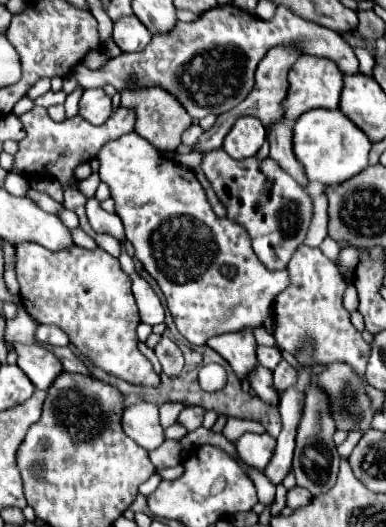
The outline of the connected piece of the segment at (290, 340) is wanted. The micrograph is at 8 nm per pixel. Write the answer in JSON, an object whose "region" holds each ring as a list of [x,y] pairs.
{"region":[[[303,244],[295,250],[287,270],[289,286],[277,296],[273,306],[277,318],[277,344],[289,354],[295,354],[295,350],[299,350],[299,342],[303,342],[303,338],[311,338],[315,342],[317,364],[341,360],[351,364],[357,374],[363,374],[367,366],[369,344],[361,338],[361,332],[355,330],[349,312],[343,306],[343,292],[347,284],[343,282],[337,266],[329,258],[325,258],[319,248],[309,248]]]}

